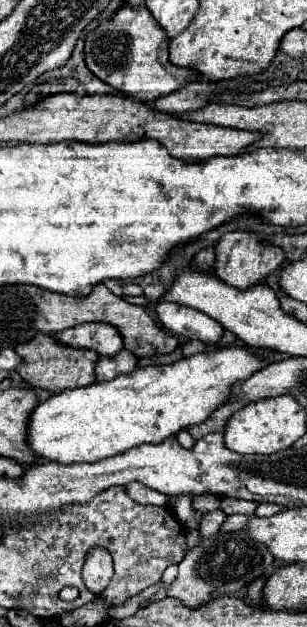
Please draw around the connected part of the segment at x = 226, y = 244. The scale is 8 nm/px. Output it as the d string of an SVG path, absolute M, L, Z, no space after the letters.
M238 229L238 231L224 233L224 237L216 245L216 265L214 265L216 275L228 285L234 285L238 289L248 289L256 285L256 281L262 281L264 277L268 277L268 273L280 267L282 263L284 263L284 253L280 253L280 249L276 249L274 245L264 243L258 237L258 233L252 233L252 231Z

